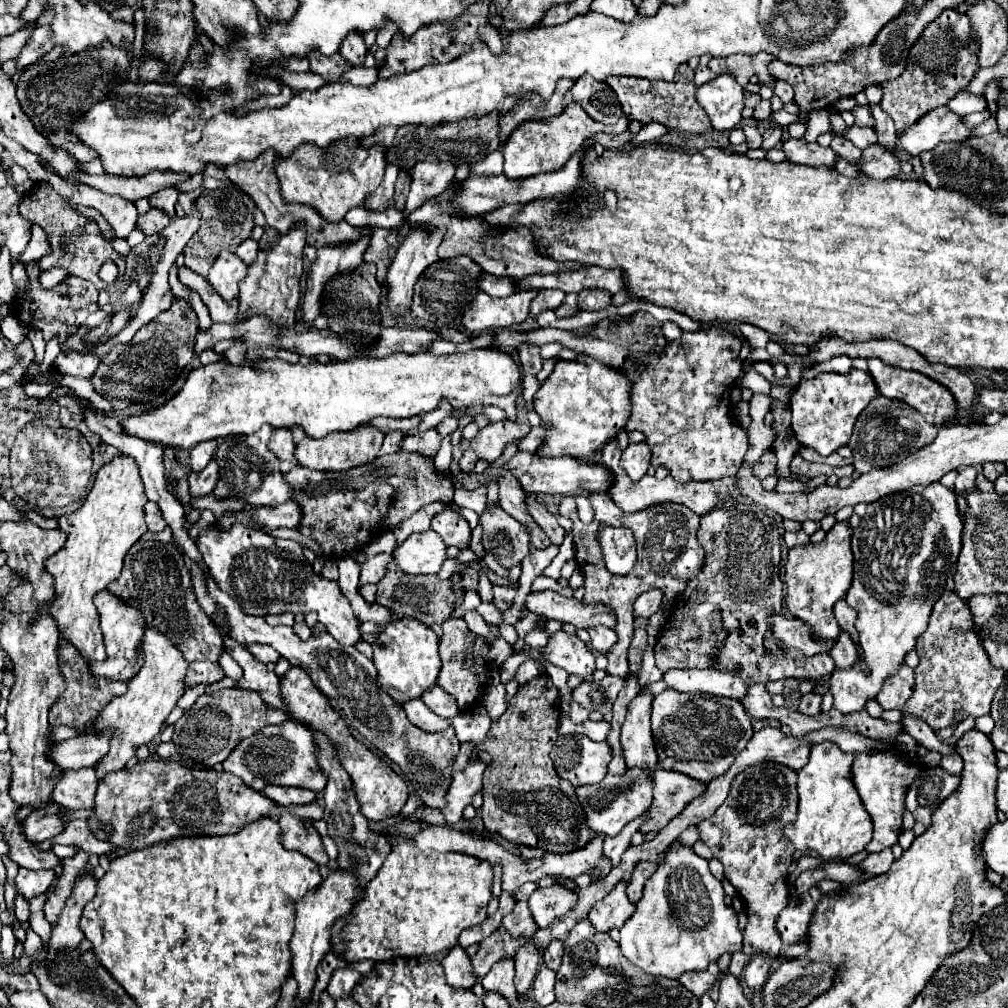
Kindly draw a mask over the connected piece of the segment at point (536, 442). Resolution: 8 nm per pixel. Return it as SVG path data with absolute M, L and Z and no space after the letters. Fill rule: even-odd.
M536 426L536 428L532 428L532 432L528 432L528 436L518 440L518 448L534 452L542 444L542 440L544 440L544 430L542 430L542 426Z

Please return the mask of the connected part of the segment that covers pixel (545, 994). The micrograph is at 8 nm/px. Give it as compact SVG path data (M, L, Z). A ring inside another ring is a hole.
M540 964L538 976L534 980L534 1000L540 1006L548 1006L550 1002L554 1002L554 984L556 984L556 972Z

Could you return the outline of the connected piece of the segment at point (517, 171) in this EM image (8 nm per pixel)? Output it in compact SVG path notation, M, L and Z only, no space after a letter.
M570 104L564 108L560 116L548 120L530 120L516 128L516 132L504 144L504 174L508 178L526 178L561 169L564 164L582 146L584 140L594 136L596 132L608 130L600 122L592 120L578 104Z

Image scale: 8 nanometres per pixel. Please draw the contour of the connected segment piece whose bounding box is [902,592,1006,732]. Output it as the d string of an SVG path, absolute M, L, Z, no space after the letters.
M946 592L934 604L928 628L916 640L916 652L920 664L916 666L916 686L912 696L904 706L906 716L918 716L932 730L942 730L956 724L956 712L966 712L966 716L986 716L990 714L990 704L994 692L1000 688L1004 674L990 666L986 652L974 632L972 614L964 600L956 592Z

